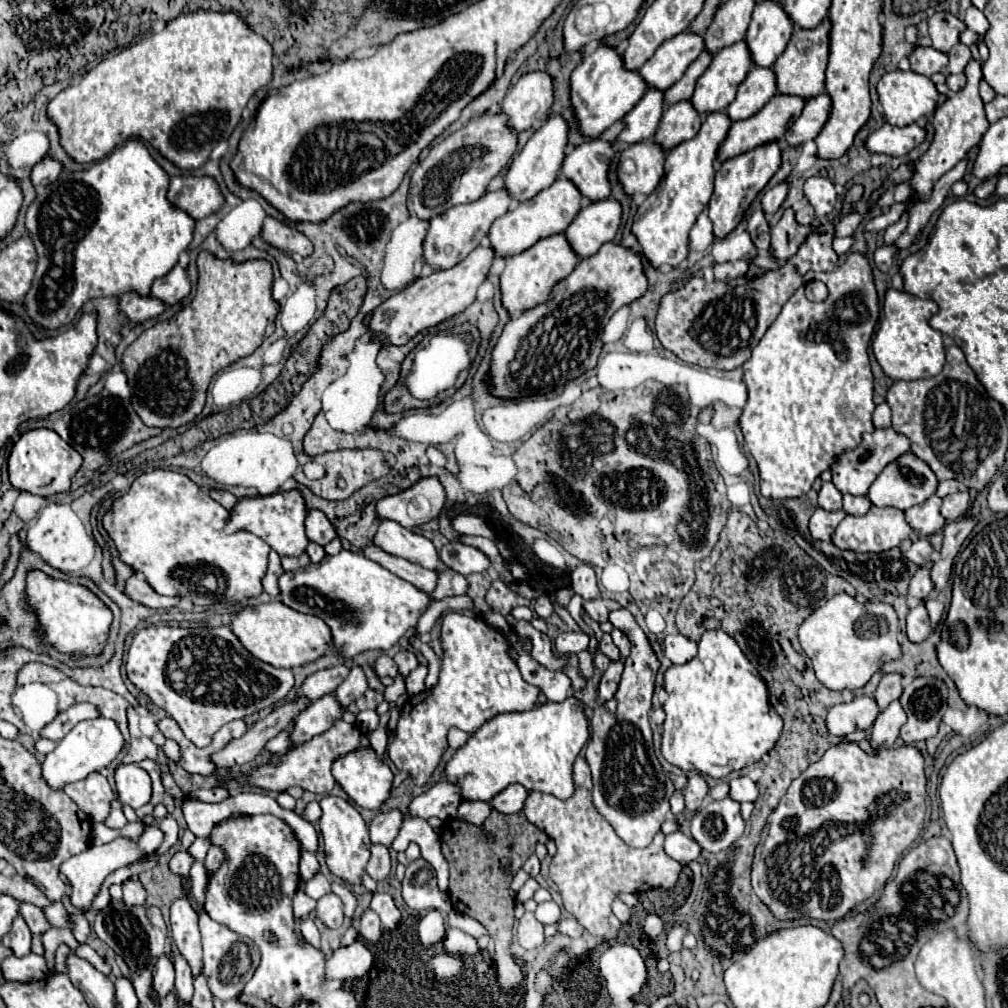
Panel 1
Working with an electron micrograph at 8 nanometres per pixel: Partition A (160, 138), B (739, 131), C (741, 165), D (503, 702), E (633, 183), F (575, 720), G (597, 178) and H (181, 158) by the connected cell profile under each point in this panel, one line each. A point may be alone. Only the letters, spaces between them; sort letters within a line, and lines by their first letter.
A H
B
C
D
E
F
G

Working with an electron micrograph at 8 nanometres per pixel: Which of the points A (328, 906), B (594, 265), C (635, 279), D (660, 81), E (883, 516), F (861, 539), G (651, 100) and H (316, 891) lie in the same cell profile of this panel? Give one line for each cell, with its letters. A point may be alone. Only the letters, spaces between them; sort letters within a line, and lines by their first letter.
A
B C
D
E F
G
H

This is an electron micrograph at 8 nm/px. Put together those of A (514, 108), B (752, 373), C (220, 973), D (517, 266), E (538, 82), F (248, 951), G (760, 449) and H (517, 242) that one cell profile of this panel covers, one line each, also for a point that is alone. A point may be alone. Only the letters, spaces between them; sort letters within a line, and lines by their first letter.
A E
B G
C F
D
H

